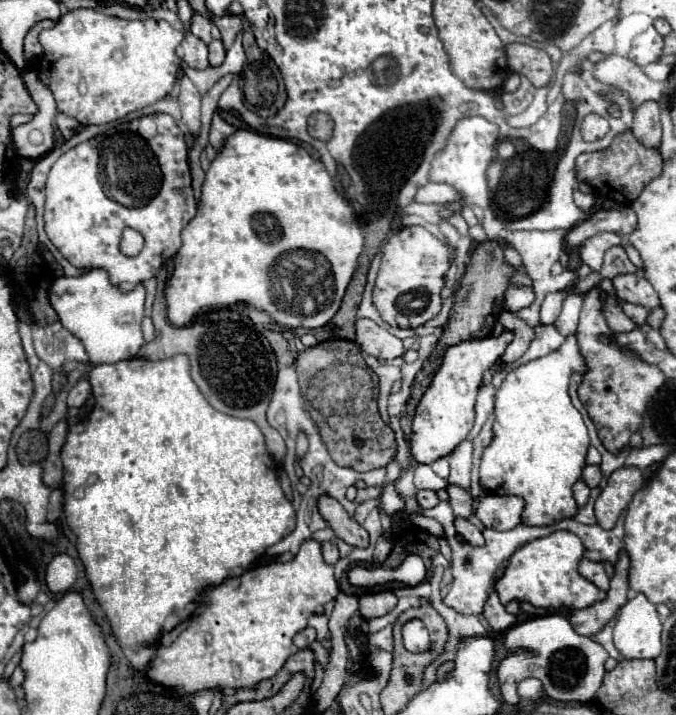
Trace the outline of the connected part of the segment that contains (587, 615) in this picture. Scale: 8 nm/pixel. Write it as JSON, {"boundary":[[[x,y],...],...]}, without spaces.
{"boundary":[[[623,551],[615,565],[615,577],[611,579],[611,589],[607,591],[607,597],[603,601],[593,603],[591,607],[569,611],[567,619],[579,635],[587,637],[595,635],[627,603],[627,591],[629,591],[627,573],[629,573],[629,557]]]}

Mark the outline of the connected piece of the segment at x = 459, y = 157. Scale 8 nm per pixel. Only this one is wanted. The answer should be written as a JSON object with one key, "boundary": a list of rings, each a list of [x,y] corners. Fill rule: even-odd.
{"boundary":[[[463,117],[453,127],[447,145],[433,157],[431,169],[429,169],[429,181],[433,183],[447,183],[455,191],[461,193],[459,201],[445,203],[447,209],[459,211],[463,205],[479,205],[489,207],[489,187],[487,187],[487,167],[497,157],[497,145],[499,141],[499,129],[491,121],[483,117]]]}

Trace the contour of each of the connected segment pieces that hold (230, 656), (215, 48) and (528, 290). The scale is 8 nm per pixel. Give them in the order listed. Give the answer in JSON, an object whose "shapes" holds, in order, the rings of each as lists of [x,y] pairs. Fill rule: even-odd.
{"shapes":[[[[315,539],[303,541],[299,553],[291,561],[269,563],[251,569],[241,577],[227,579],[217,587],[211,587],[205,593],[205,601],[209,603],[209,607],[197,619],[193,619],[169,647],[159,647],[159,653],[145,675],[153,683],[175,687],[181,693],[197,693],[201,689],[215,687],[255,687],[259,681],[273,677],[285,665],[287,657],[297,651],[293,645],[293,637],[301,629],[305,629],[307,619],[315,615],[327,601],[335,599],[337,593],[339,585],[333,575],[333,567],[323,561],[321,543]]],[[[211,41],[209,45],[209,63],[211,67],[219,67],[225,59],[225,47],[221,41]]],[[[509,285],[507,293],[505,293],[505,311],[517,313],[523,307],[529,307],[535,301],[535,293],[533,287],[525,287],[525,285]]]]}

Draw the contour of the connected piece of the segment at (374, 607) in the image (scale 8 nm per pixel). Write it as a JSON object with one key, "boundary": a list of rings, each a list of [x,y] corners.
{"boundary":[[[391,591],[381,593],[367,593],[359,597],[359,613],[365,619],[375,619],[387,615],[397,605],[397,597]]]}

